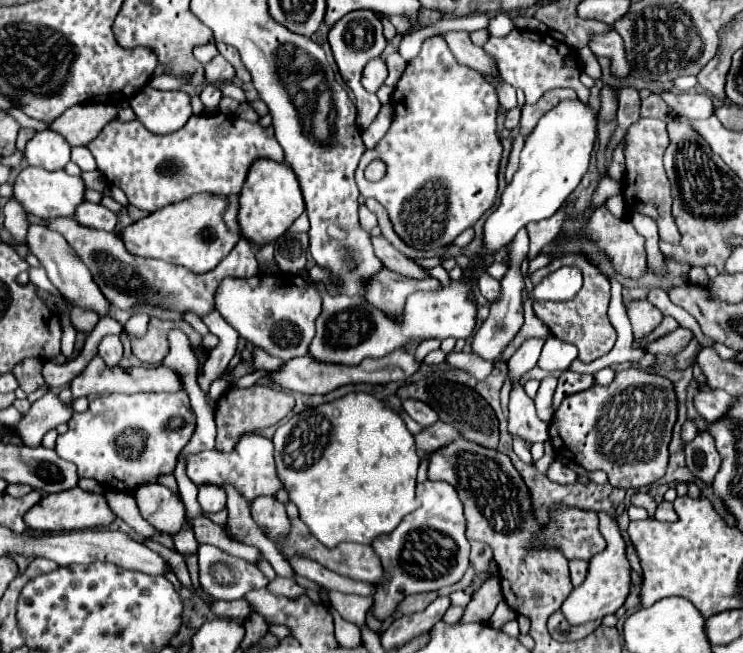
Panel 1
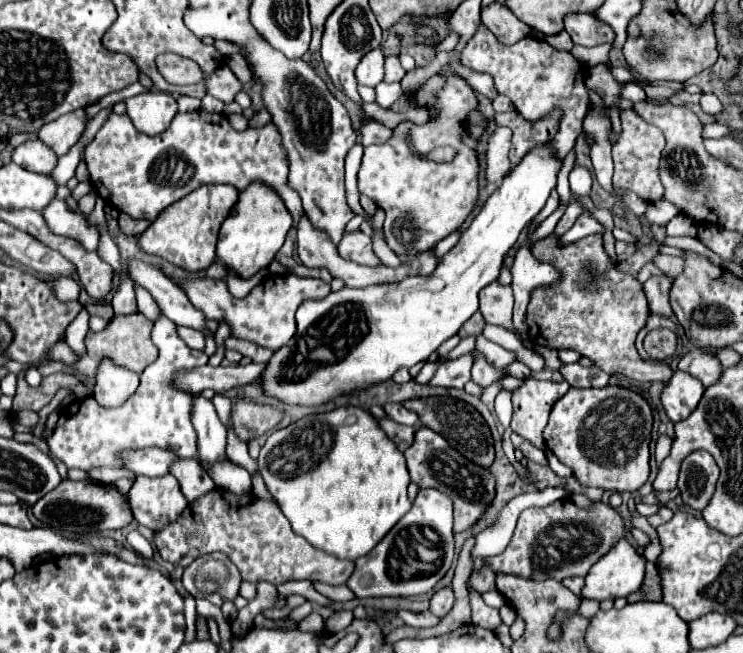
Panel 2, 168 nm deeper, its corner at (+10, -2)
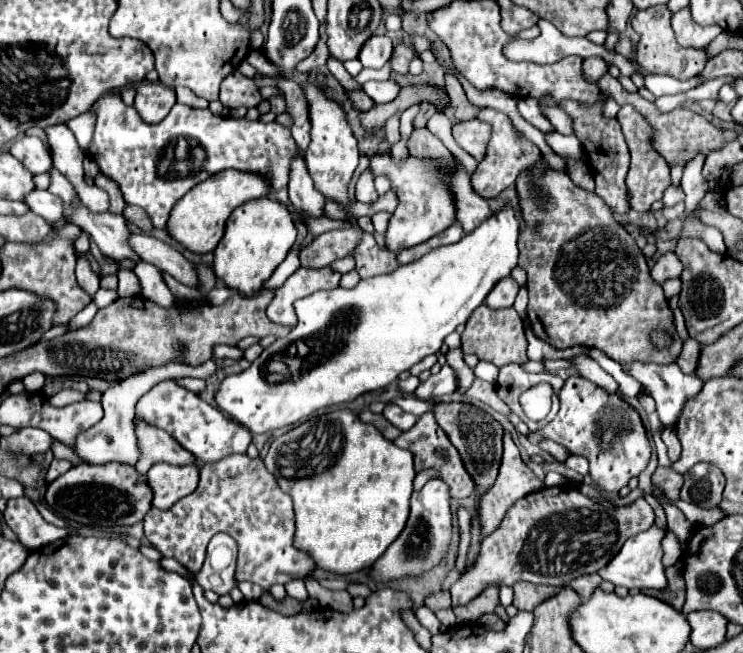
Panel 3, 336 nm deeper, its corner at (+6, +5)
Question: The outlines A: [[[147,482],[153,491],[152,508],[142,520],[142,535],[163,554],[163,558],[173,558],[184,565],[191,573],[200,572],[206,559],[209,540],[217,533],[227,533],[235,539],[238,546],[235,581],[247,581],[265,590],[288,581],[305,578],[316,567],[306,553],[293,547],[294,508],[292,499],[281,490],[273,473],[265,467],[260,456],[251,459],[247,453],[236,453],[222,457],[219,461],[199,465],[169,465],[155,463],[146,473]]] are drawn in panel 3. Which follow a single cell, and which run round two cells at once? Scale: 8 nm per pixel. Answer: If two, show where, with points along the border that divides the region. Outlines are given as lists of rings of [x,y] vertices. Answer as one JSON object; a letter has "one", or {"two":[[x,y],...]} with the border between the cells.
{"A":{"two":[[200,465],[197,486],[191,494],[184,496],[168,508],[152,507]]}}

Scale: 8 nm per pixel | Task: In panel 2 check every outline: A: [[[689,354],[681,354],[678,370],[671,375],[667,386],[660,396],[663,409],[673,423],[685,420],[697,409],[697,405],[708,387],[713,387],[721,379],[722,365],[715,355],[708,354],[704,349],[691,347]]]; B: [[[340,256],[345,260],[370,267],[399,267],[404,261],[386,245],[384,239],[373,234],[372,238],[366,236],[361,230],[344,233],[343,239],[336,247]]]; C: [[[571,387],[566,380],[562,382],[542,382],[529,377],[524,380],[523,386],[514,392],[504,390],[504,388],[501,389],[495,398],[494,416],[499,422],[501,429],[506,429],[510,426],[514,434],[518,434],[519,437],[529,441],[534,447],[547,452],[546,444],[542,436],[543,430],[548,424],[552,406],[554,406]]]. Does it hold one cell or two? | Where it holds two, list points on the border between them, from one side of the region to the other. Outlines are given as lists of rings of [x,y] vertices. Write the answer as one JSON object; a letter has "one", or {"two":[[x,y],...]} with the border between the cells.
{"A":{"two":[[678,369],[687,371],[696,377],[705,389]]},"B":{"two":[[372,238],[373,250],[382,264]]},"C":{"two":[[513,392],[511,394],[512,415],[509,423],[510,426]]}}

